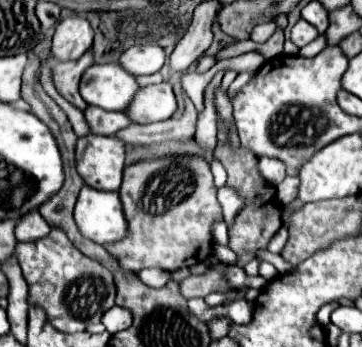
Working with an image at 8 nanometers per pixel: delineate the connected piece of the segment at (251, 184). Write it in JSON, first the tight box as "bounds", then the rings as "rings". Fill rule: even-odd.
{"bounds":[214,145,282,267],"rings":[[[226,145],[226,147],[222,147],[222,149],[216,149],[214,155],[224,163],[226,171],[228,171],[228,181],[226,181],[226,185],[238,187],[238,191],[246,197],[246,207],[240,211],[240,215],[236,217],[234,227],[228,231],[228,233],[230,233],[230,243],[228,243],[228,247],[230,247],[234,253],[238,253],[238,257],[240,257],[240,263],[238,263],[238,265],[244,267],[248,261],[252,261],[252,259],[256,257],[254,253],[256,253],[258,249],[266,249],[270,237],[282,227],[282,221],[280,221],[280,217],[276,215],[276,189],[260,177],[258,167],[256,167],[258,159],[256,159],[250,151],[238,149],[238,151],[234,153],[234,151],[230,151],[230,147]]]}

